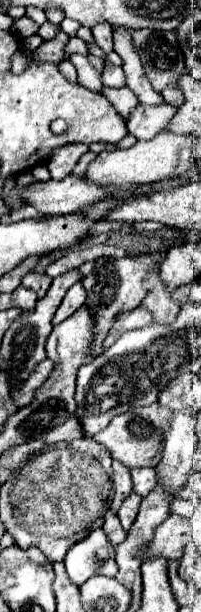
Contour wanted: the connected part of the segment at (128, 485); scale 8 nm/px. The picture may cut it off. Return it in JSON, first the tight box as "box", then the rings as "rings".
{"box":[110,460,132,512],"rings":[[[118,460],[112,462],[112,482],[114,482],[114,498],[110,504],[112,512],[118,512],[122,500],[130,496],[132,492],[132,480],[130,480],[130,470],[122,466]]]}

